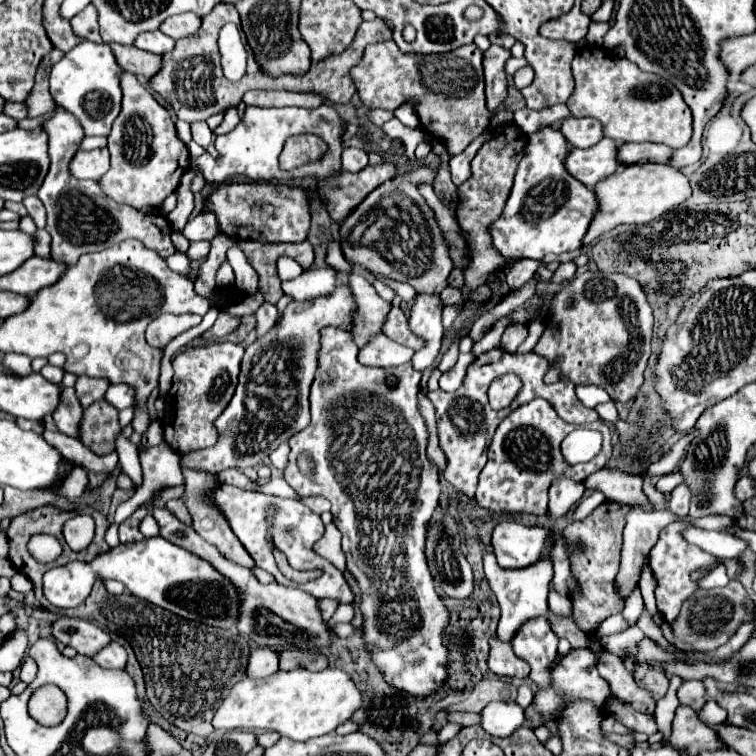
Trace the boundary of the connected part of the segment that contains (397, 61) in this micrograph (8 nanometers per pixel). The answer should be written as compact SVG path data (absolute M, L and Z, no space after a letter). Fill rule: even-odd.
M382 41L366 47L362 61L352 69L352 79L368 109L394 111L408 97L414 97L424 131L440 137L450 155L456 155L490 125L492 113L486 109L482 57L474 43L442 55L408 55L400 53L394 41Z

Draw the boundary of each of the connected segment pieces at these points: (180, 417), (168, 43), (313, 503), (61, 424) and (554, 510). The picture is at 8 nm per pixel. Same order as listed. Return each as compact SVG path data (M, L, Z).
M210 341L200 347L190 347L178 353L172 361L174 379L166 395L166 417L164 417L164 439L178 451L188 453L192 449L212 447L218 439L218 433L212 421L224 411L224 405L232 399L232 393L238 385L240 361L244 347L230 341Z
M152 31L152 33L142 33L138 39L136 39L136 47L138 49L144 49L144 51L150 51L150 53L158 53L158 55L164 55L168 51L172 51L176 45L176 41L168 35L164 35L162 31Z
M300 497L300 501L318 515L324 513L324 511L330 511L330 505L328 505L328 501L324 497Z
M62 387L62 403L60 409L54 413L54 421L60 433L78 439L80 437L80 419L82 419L82 405L72 387Z
M560 479L554 481L550 487L550 515L552 517L562 517L568 513L568 509L578 503L584 495L586 487L582 483L576 483L572 479Z

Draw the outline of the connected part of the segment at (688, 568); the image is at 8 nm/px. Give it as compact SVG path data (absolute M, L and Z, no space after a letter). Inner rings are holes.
M676 521L676 523L666 525L660 531L658 543L650 551L650 569L652 569L652 575L656 579L656 607L658 607L658 611L662 613L662 617L666 621L676 621L682 603L694 591L698 591L700 589L700 581L722 563L722 559L706 553L704 549L700 549L700 547L696 547L696 545L692 545L692 543L688 543L684 539L682 533L690 525L692 523L686 523L686 521ZM694 571L702 571L702 577L700 579L692 579Z

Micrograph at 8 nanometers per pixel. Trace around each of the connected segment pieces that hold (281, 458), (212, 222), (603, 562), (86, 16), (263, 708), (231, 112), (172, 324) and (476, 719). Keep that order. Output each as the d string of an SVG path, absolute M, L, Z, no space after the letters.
M284 443L284 445L280 445L280 447L270 455L270 461L272 461L272 465L274 465L278 471L284 471L284 469L286 469L288 453L290 453L290 449L288 449L288 445Z
M200 211L196 215L196 219L188 221L184 231L182 231L190 241L196 241L196 239L206 239L206 241L212 241L218 233L220 233L220 227L218 227L218 221L216 221L216 215L212 211Z
M604 501L590 513L590 517L584 521L572 521L564 529L564 537L568 537L568 541L580 541L580 547L572 553L572 573L578 579L582 593L572 599L572 605L576 613L576 625L586 633L590 633L602 619L614 613L622 613L624 609L624 601L616 597L614 577L620 565L620 541L626 513L628 505Z
M92 3L82 13L72 17L70 23L76 29L76 33L80 33L80 37L84 37L88 41L102 41L102 37L98 33L98 11Z
M326 667L324 671L312 673L308 669L278 671L264 679L244 677L238 681L230 695L222 701L216 711L212 725L214 729L262 729L278 731L294 741L308 741L318 735L332 733L338 725L346 723L362 707L362 693L348 677L346 671Z
M234 107L234 109L228 109L226 113L224 113L224 121L214 129L214 135L224 135L224 133L228 133L228 131L232 131L236 125L240 123L240 117L238 117L238 109Z
M160 315L156 317L148 329L146 329L146 341L152 345L152 347L158 347L158 349L164 349L176 335L188 331L190 327L198 325L202 321L200 315Z
M456 711L456 713L450 713L448 719L450 721L456 721L456 723L460 723L460 725L466 727L466 725L480 723L482 721L482 715L480 713L462 713L462 711Z

